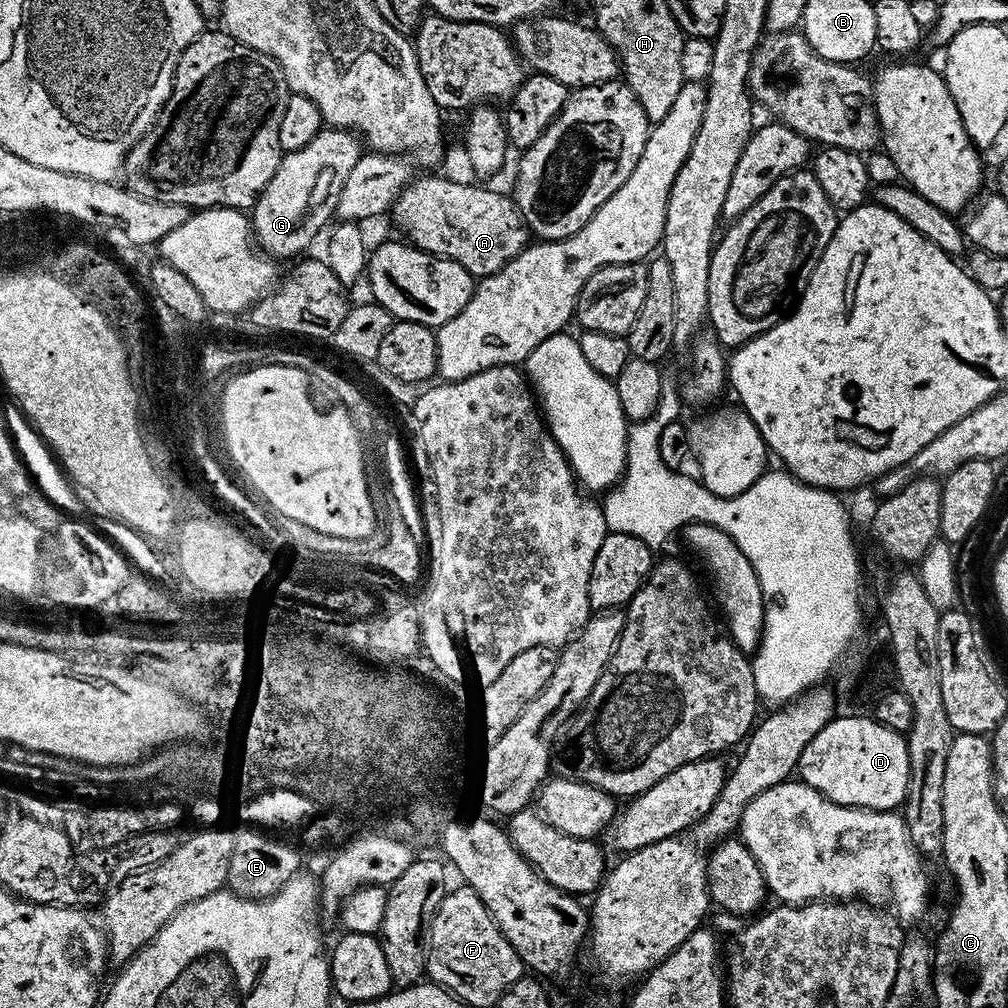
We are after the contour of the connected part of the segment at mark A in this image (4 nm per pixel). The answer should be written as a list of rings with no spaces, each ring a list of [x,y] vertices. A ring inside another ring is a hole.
[[[419,176],[400,191],[390,209],[390,217],[408,235],[407,243],[413,248],[456,260],[477,278],[502,270],[506,262],[524,251],[530,233],[511,195],[499,196],[492,188],[459,184],[444,176]]]

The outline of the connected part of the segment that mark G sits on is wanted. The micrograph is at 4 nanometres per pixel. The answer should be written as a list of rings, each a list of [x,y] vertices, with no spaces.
[[[331,126],[321,127],[320,133],[310,138],[302,150],[284,152],[278,170],[274,170],[274,178],[266,182],[262,194],[250,209],[255,243],[272,258],[304,254],[299,252],[306,251],[312,239],[324,227],[329,227],[328,219],[336,216],[338,194],[342,194],[342,186],[346,186],[346,178],[361,155],[361,141],[353,133]]]

